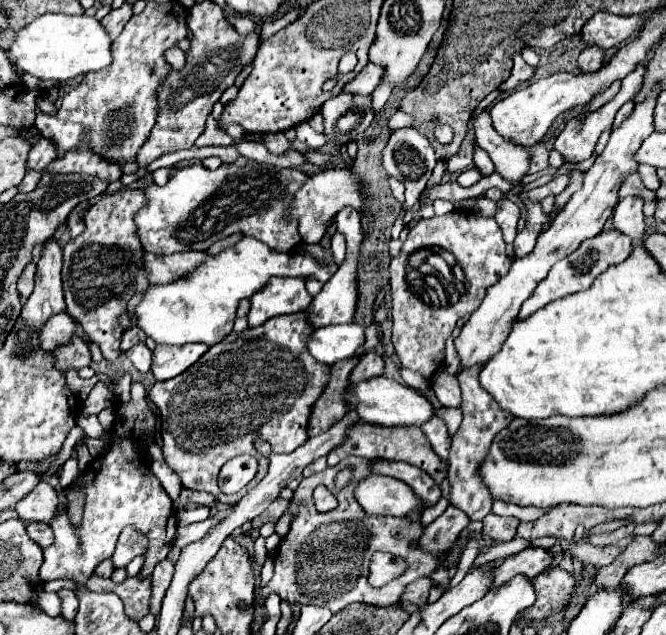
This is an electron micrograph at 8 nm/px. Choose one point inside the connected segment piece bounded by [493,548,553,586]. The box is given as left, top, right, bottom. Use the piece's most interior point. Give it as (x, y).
(532, 561)

